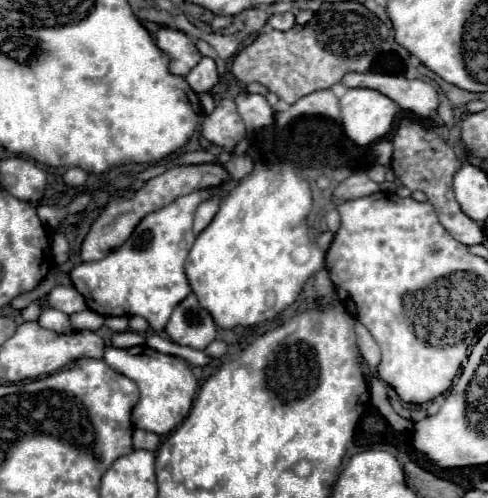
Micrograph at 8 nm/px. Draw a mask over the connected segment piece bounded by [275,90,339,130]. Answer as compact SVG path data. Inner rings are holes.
M317 90L301 100L297 100L293 106L289 106L283 112L275 114L275 128L281 130L289 122L293 122L299 116L327 116L337 120L339 118L339 100L331 90Z

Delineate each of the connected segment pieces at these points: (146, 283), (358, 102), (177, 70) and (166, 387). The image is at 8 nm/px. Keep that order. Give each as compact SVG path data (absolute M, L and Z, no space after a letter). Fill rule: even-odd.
M199 190L199 192L177 198L173 204L145 216L139 222L139 226L135 228L135 232L131 234L131 238L121 248L109 252L103 260L85 262L85 264L79 264L77 268L73 268L69 278L71 278L73 286L77 288L77 292L85 296L87 306L93 312L99 312L101 316L135 316L137 314L137 316L147 318L147 322L151 324L153 330L157 330L157 332L163 330L175 304L179 304L179 300L185 300L191 294L187 276L183 272L183 262L197 238L197 234L193 232L195 208L205 198L211 198L211 194L213 194L213 190Z
M351 88L341 96L341 122L345 134L359 146L385 138L397 114L397 104L371 88Z
M161 28L157 32L157 46L169 58L169 72L173 76L185 76L201 60L195 42L173 28Z
M143 344L133 348L107 346L103 359L117 372L135 380L139 386L139 402L131 412L131 420L135 428L163 436L169 434L187 418L199 384L197 378L193 376L191 366L183 358L161 354Z

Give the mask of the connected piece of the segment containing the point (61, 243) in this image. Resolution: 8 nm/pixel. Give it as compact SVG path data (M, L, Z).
M65 230L63 232L53 232L53 236L51 236L51 252L53 252L53 258L55 258L57 264L67 262L67 258L69 258L69 242L65 238Z

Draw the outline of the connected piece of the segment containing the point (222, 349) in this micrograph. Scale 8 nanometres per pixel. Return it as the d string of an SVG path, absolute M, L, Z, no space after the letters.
M215 340L215 342L211 342L211 344L205 348L205 354L213 356L213 358L221 358L227 350L229 350L227 342L223 342L223 340Z

